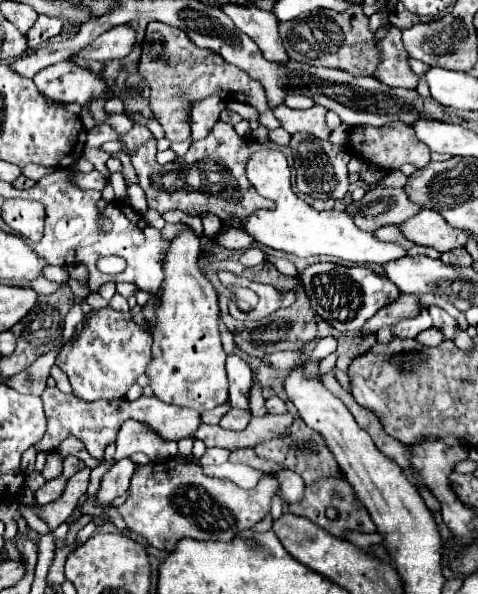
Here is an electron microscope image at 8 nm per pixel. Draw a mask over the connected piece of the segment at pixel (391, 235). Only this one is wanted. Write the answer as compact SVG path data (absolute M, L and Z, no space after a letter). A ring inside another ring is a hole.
M386 225L386 227L378 229L374 235L376 235L376 239L380 239L380 241L384 241L384 243L396 243L396 245L400 245L400 247L404 247L404 249L414 247L414 243L410 243L410 241L398 231L398 225Z

